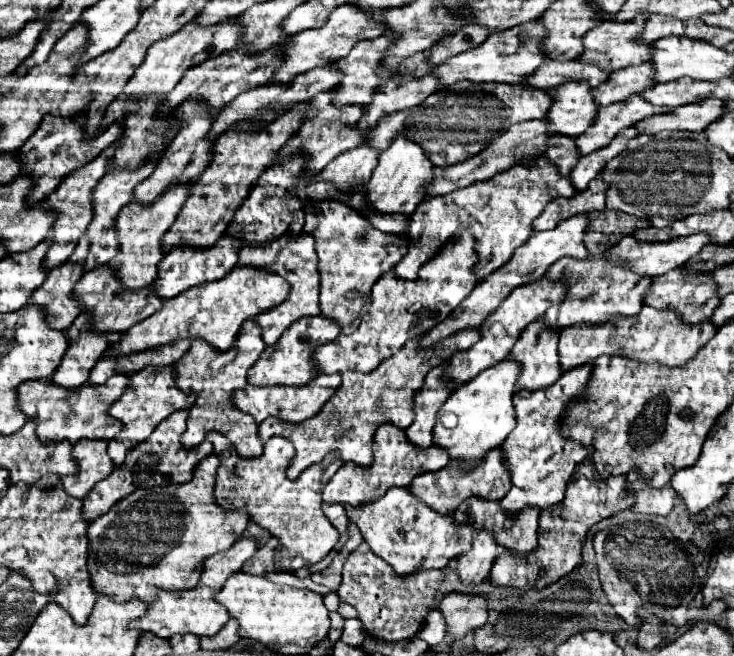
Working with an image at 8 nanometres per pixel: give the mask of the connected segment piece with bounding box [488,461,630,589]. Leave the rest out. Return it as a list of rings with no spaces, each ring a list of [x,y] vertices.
[[[590,461],[578,465],[572,475],[562,505],[540,513],[540,533],[548,533],[548,541],[538,541],[538,549],[530,557],[514,557],[514,553],[502,553],[490,571],[490,583],[494,587],[516,589],[544,589],[558,579],[566,577],[572,569],[582,565],[582,545],[588,529],[606,517],[614,517],[624,509],[630,509],[630,493],[624,491],[626,477],[608,477],[606,483],[594,473]]]

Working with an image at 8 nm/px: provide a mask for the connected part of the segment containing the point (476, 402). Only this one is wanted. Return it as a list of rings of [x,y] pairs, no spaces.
[[[506,359],[500,365],[494,365],[482,371],[470,385],[462,385],[462,389],[454,389],[448,401],[442,407],[442,413],[454,413],[458,417],[458,425],[454,429],[444,429],[444,423],[438,421],[432,429],[432,443],[444,451],[448,451],[450,461],[458,463],[464,469],[478,467],[488,451],[498,449],[502,441],[514,429],[514,381],[518,379],[520,369],[516,363]]]

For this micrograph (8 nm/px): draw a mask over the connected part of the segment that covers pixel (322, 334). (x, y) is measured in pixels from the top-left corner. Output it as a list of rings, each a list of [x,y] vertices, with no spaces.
[[[308,317],[306,323],[314,329],[314,335],[318,339],[318,343],[328,343],[328,341],[334,341],[340,333],[338,325],[334,325],[334,321],[326,321],[326,317]]]

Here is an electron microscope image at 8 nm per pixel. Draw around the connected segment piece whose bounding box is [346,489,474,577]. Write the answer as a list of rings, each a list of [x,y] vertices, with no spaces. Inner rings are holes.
[[[390,489],[386,497],[366,505],[366,509],[346,507],[346,515],[358,525],[372,553],[384,559],[398,577],[408,577],[426,569],[444,569],[450,559],[462,557],[470,551],[474,535],[466,525],[454,525],[452,517],[442,517],[440,513],[426,509],[422,501],[410,497],[408,489]]]

